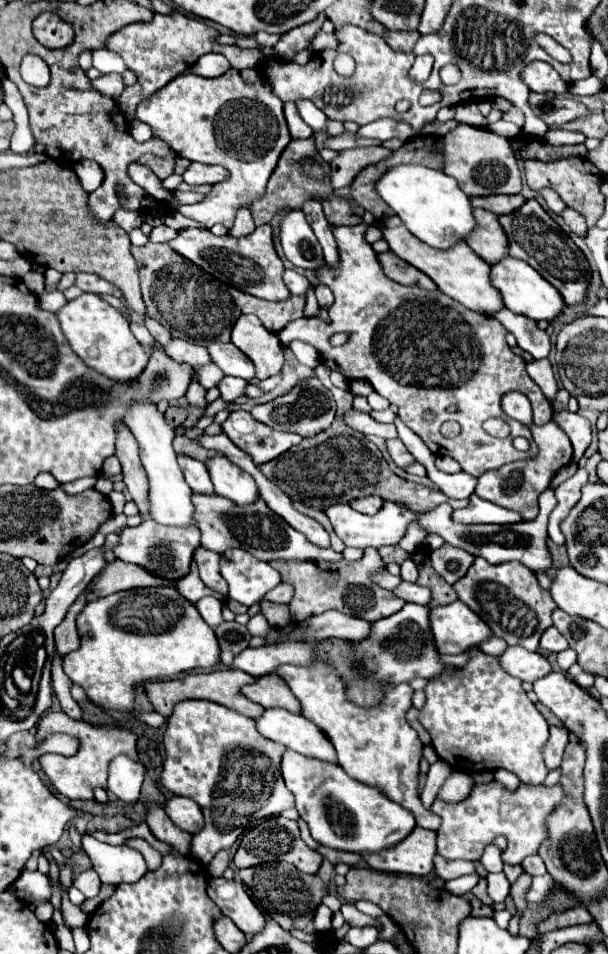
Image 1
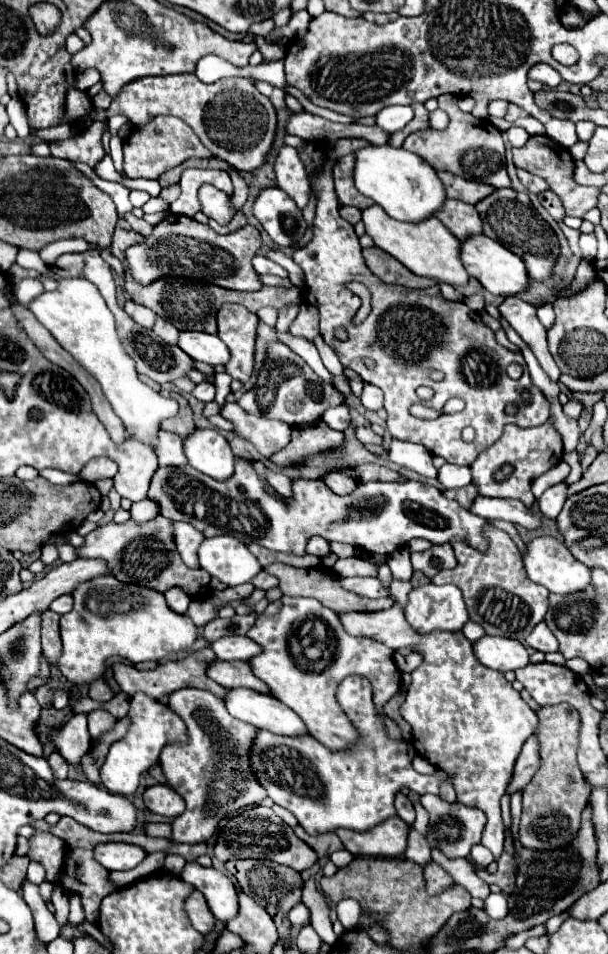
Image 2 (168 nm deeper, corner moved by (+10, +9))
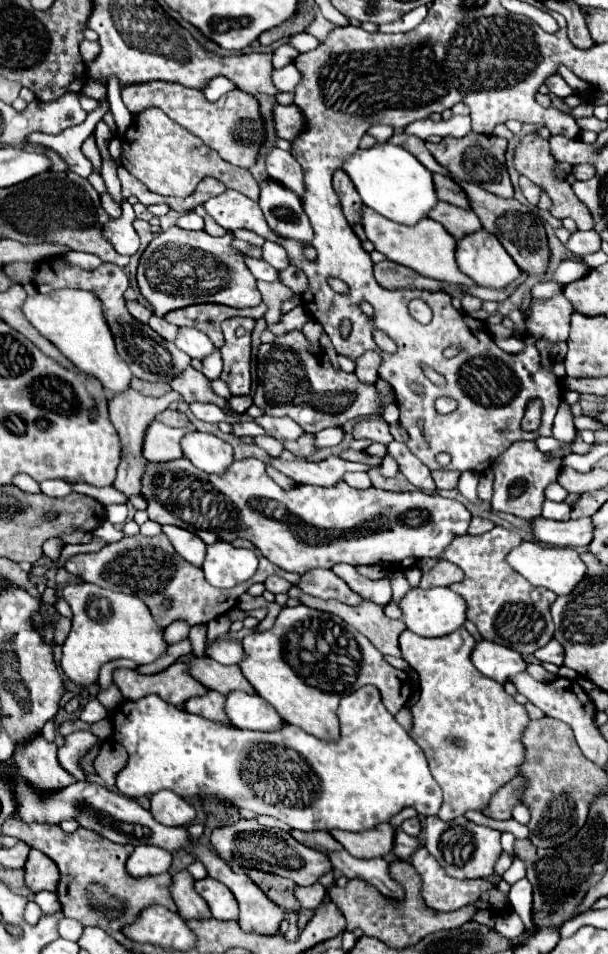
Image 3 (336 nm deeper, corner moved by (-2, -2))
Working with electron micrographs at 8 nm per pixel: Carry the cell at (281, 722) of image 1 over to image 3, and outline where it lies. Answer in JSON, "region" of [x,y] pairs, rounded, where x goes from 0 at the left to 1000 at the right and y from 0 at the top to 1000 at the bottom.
{"region":[[[375,725],[372,736],[368,736],[368,746],[378,753],[378,757],[391,763],[405,765],[457,765],[467,755],[451,746],[438,734],[431,734],[421,727],[405,727],[405,725]]]}

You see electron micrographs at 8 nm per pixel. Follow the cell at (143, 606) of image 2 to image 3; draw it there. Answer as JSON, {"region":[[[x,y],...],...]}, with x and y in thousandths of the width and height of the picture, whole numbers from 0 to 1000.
{"region":[[[112,612],[102,618],[102,625],[109,623],[109,631],[118,637],[118,660],[115,667],[109,669],[109,673],[102,675],[102,692],[99,698],[105,702],[105,706],[122,715],[122,717],[155,717],[161,711],[161,702],[171,694],[178,692],[191,692],[191,690],[214,690],[227,696],[247,696],[257,690],[263,690],[273,683],[273,675],[270,675],[270,660],[260,658],[253,654],[253,648],[247,646],[247,639],[240,637],[240,633],[214,623],[194,623],[194,621],[181,621],[171,616],[161,616],[155,612]]]}

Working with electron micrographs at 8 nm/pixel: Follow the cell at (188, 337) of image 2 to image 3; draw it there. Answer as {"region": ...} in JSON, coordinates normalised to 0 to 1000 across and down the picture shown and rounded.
{"region":[[[293,344],[286,361],[296,367],[303,367],[313,375],[326,377],[336,377],[336,373],[342,373],[352,367],[352,361],[345,361],[342,352],[326,344]]]}

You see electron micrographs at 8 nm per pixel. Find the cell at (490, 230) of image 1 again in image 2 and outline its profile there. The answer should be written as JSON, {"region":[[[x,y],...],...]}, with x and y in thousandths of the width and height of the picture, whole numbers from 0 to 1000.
{"region":[[[737,209],[730,219],[717,223],[717,227],[750,246],[757,253],[766,253],[770,248],[780,248],[793,244],[793,232],[786,227],[786,221],[780,215]]]}

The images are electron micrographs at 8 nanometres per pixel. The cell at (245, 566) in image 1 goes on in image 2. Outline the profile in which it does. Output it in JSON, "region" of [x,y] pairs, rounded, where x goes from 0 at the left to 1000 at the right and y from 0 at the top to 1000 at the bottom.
{"region":[[[365,561],[336,565],[326,575],[329,594],[375,615],[411,611],[428,599],[428,588],[388,563]]]}

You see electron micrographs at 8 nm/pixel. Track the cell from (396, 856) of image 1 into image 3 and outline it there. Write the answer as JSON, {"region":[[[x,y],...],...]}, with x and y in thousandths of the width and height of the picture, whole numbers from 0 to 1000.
{"region":[[[622,864],[602,872],[566,872],[566,870],[543,870],[543,874],[586,899],[638,899],[645,893],[651,868],[641,864]]]}

